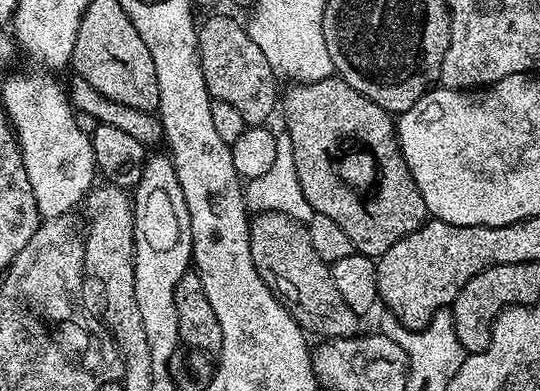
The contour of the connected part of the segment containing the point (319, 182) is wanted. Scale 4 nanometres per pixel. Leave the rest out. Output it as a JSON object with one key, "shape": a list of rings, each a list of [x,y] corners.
{"shape":[[[339,76],[296,82],[282,96],[282,112],[288,123],[288,144],[292,147],[292,168],[296,171],[295,187],[306,194],[313,212],[326,214],[338,222],[350,237],[353,249],[364,256],[379,258],[394,242],[418,230],[429,219],[426,202],[400,152],[393,113],[382,110]]]}

